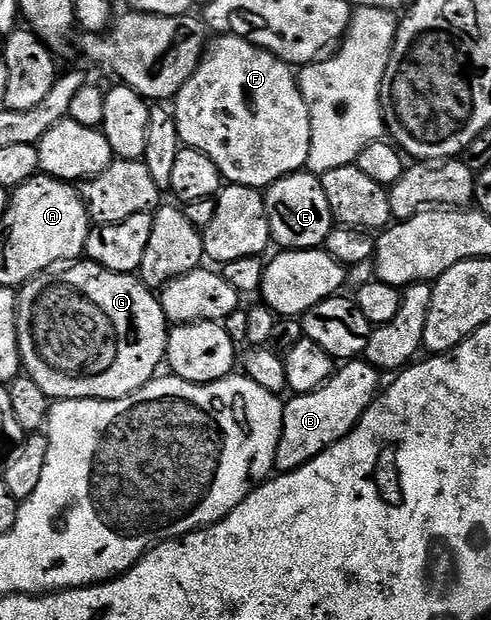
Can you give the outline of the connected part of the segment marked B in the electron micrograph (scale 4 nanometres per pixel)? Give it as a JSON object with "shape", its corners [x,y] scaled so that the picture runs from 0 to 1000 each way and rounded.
{"shape":[[[729,577],[697,585],[654,626],[644,626],[637,632],[591,637],[591,645],[578,647],[576,694],[568,719],[560,726],[558,756],[566,763],[599,761],[603,755],[633,745],[650,732],[658,732],[658,726],[699,708],[768,644],[778,624],[776,613],[778,602],[739,577]]]}

